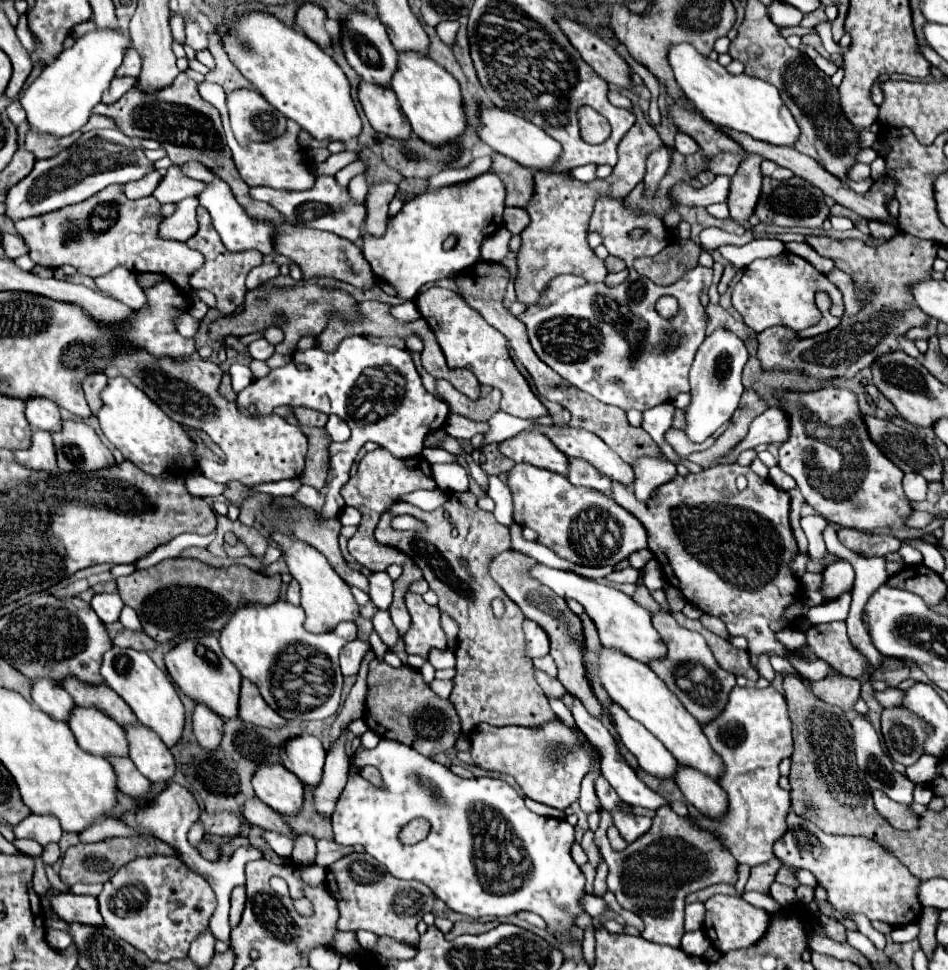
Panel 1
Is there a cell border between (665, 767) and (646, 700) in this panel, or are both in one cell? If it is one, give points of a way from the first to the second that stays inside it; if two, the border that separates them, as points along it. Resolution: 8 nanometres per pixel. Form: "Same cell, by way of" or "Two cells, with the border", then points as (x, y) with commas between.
Two cells, with the border (613, 701), (622, 706), (631, 717), (645, 724), (646, 728), (666, 746), (679, 763)

